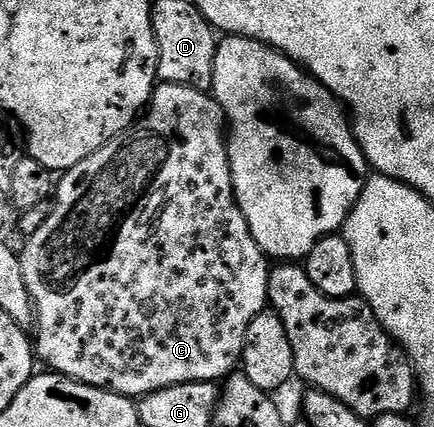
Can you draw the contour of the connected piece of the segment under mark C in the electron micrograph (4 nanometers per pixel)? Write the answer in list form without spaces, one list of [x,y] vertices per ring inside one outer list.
[[[158,83],[153,89],[153,99],[147,111],[132,128],[126,128],[120,136],[95,150],[95,154],[83,158],[83,162],[56,181],[55,199],[47,214],[47,222],[43,222],[43,226],[39,226],[39,230],[35,230],[35,234],[24,243],[25,252],[20,253],[21,273],[29,298],[33,301],[36,359],[40,363],[42,360],[44,367],[58,376],[78,380],[87,386],[105,388],[120,396],[140,398],[187,382],[224,381],[236,369],[233,367],[241,364],[247,326],[251,326],[259,313],[266,311],[269,303],[271,264],[255,242],[247,226],[247,218],[243,218],[243,210],[239,210],[233,193],[225,114],[212,95],[199,88]]]

